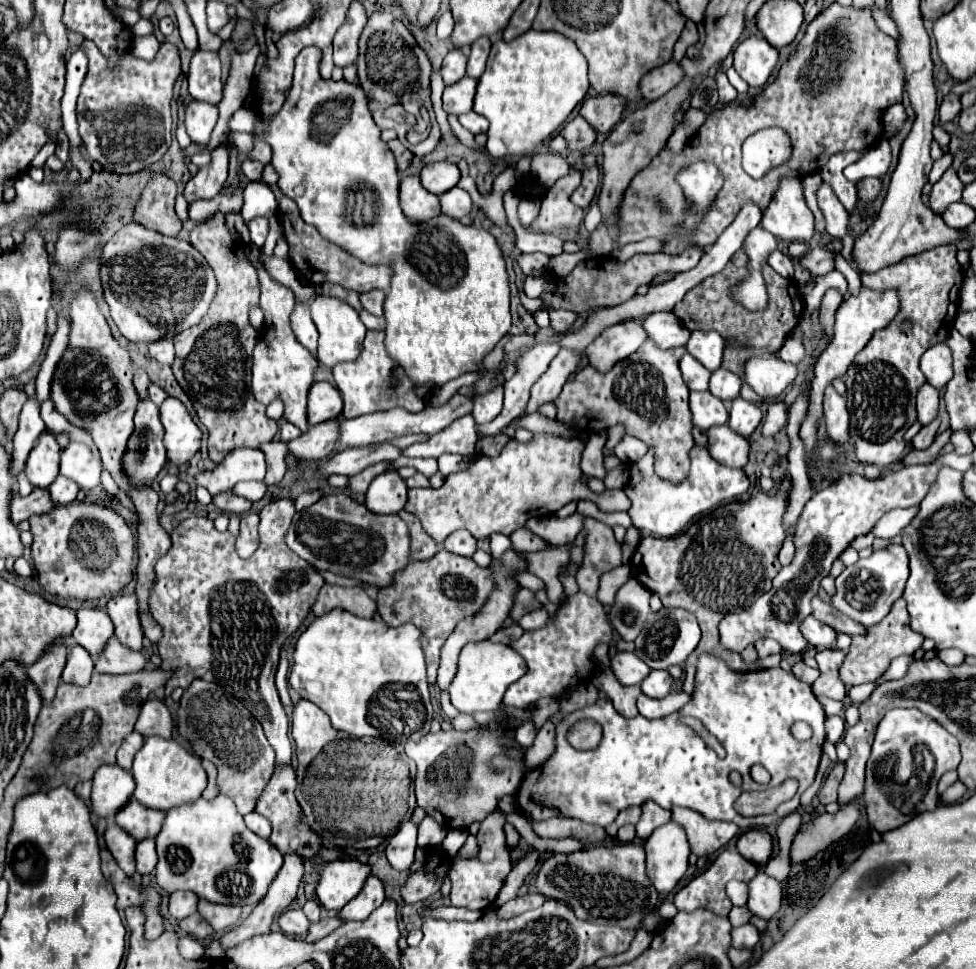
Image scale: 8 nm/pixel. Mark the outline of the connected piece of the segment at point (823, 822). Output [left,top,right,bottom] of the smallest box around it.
[789,803,859,865]

